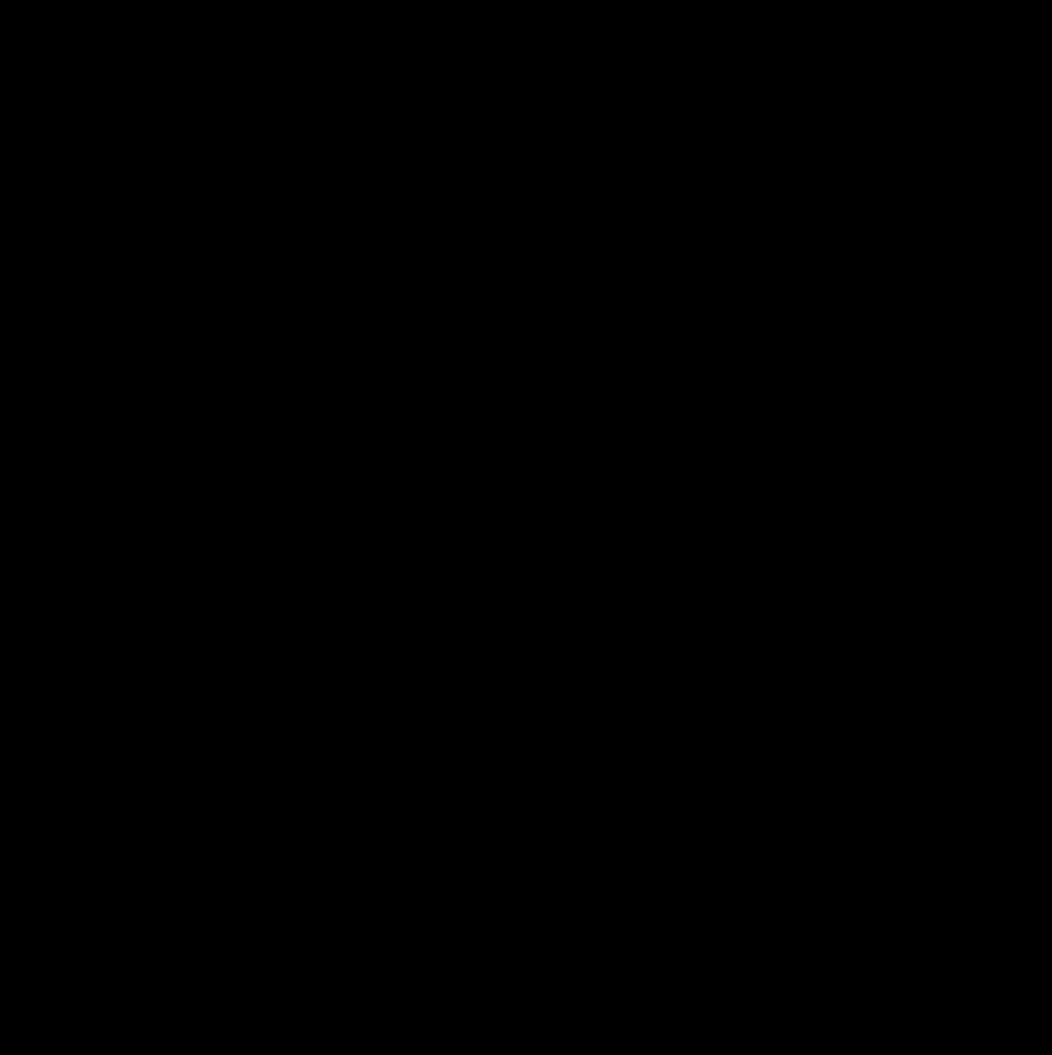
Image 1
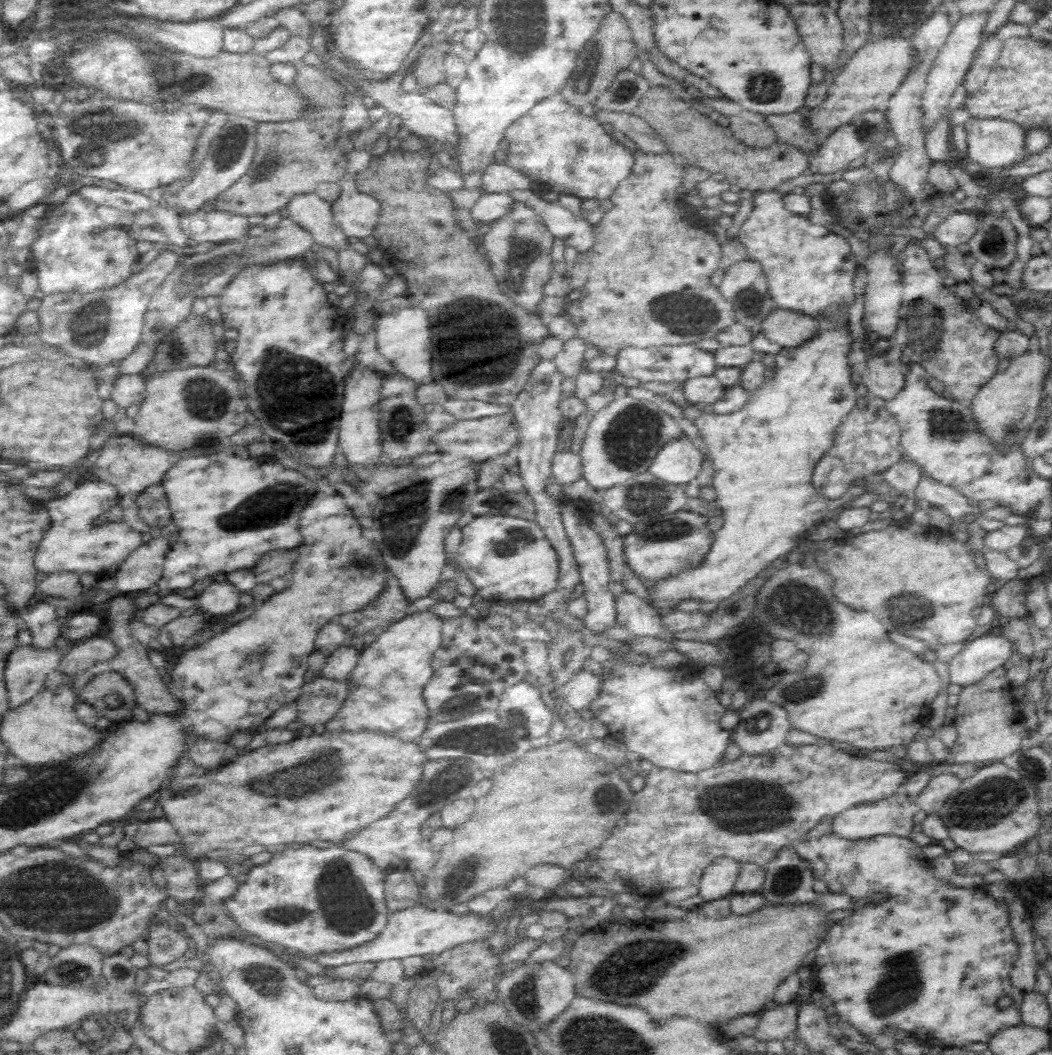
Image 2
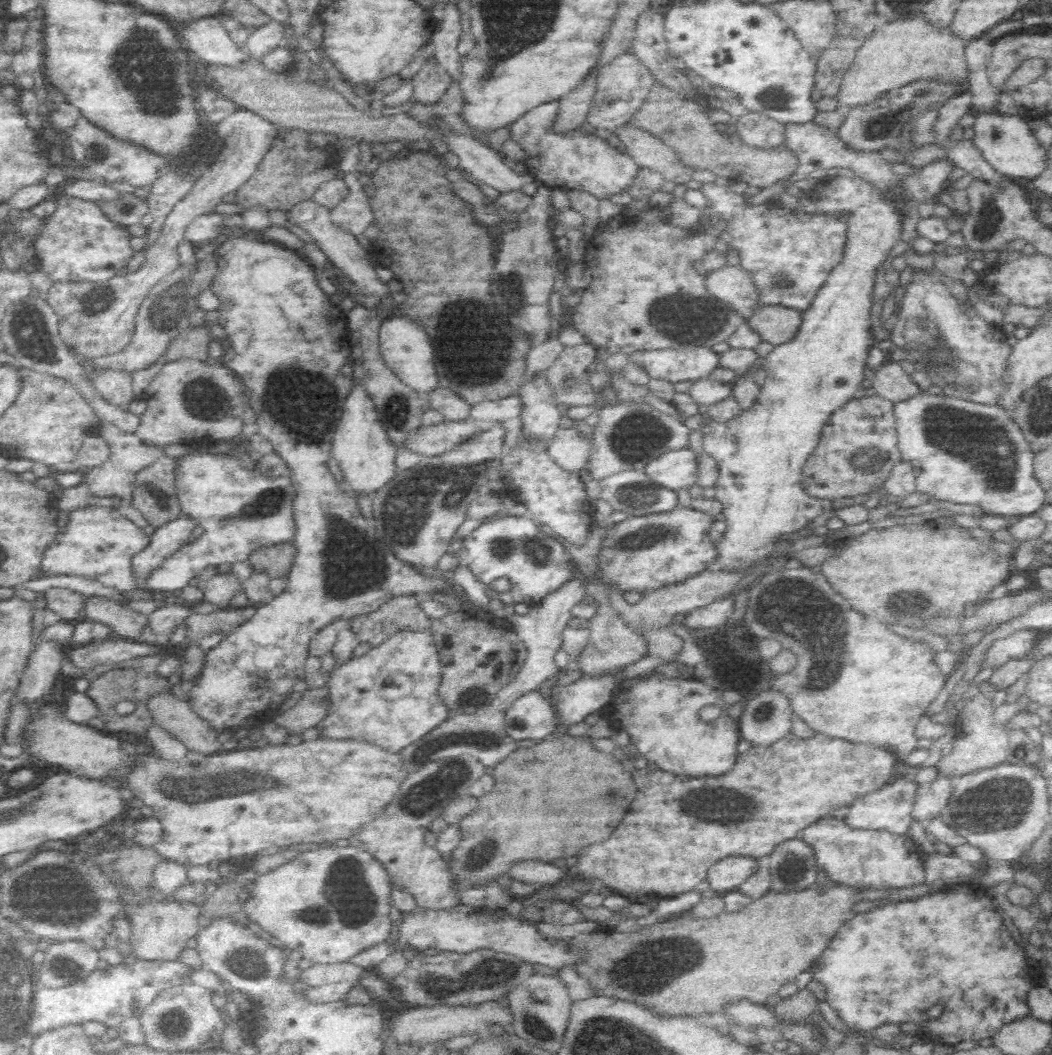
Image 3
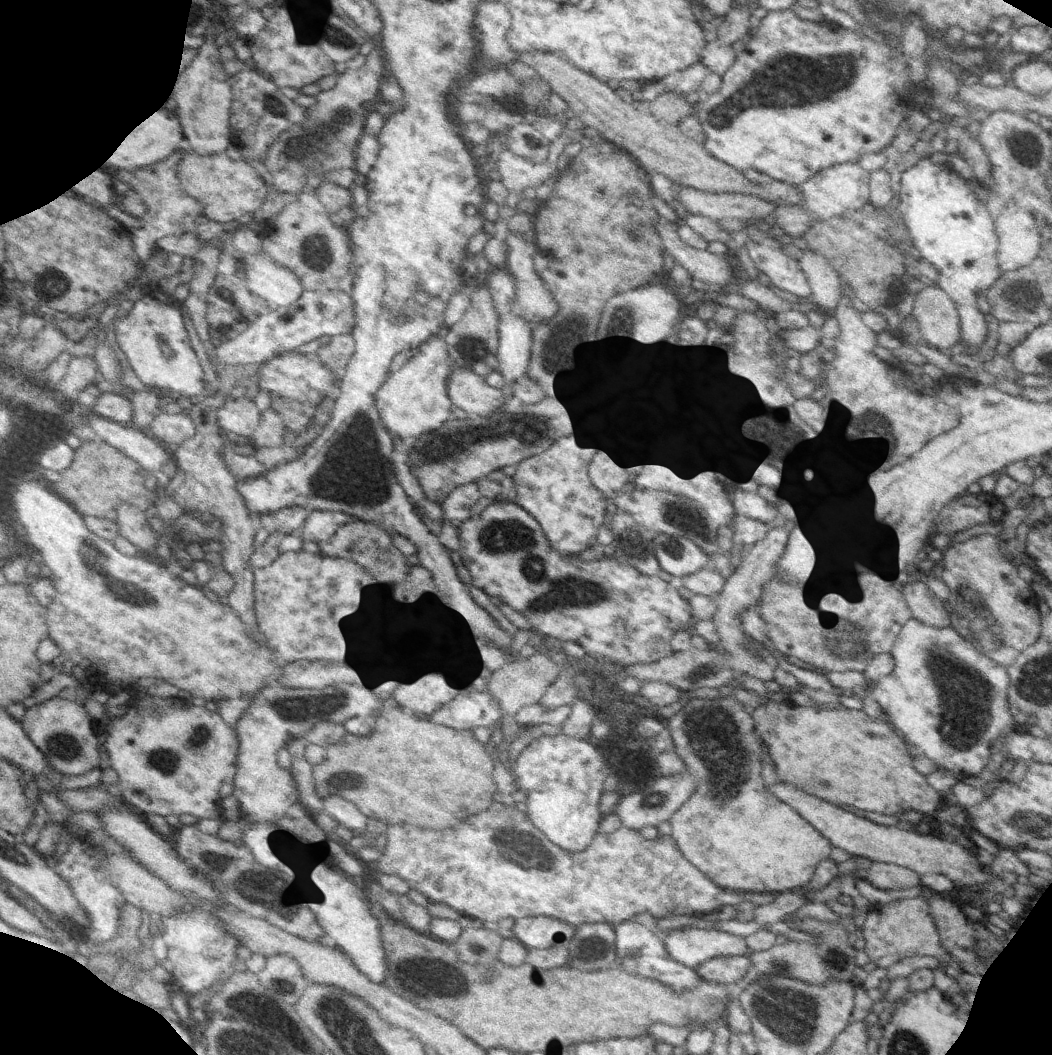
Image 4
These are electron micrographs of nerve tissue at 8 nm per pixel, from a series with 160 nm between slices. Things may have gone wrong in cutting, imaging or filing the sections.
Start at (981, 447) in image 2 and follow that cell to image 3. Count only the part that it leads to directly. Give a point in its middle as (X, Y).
(967, 454)

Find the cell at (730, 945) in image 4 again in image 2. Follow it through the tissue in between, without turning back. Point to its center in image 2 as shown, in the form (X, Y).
(894, 817)

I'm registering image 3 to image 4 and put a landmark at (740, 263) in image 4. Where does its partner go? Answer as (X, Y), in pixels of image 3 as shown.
(576, 191)

